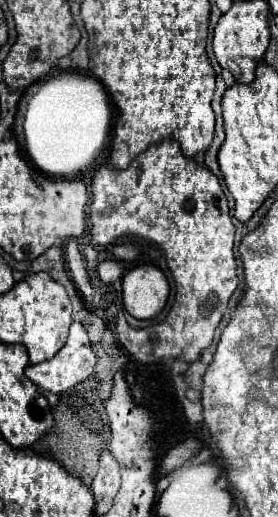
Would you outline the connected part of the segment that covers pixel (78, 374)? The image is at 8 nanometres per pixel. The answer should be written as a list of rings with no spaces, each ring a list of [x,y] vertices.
[[[74,320],[64,348],[52,360],[38,366],[28,366],[26,376],[40,390],[60,394],[84,382],[88,376],[92,376],[94,366],[96,366],[96,356],[90,346],[88,332],[84,330],[82,322]]]

